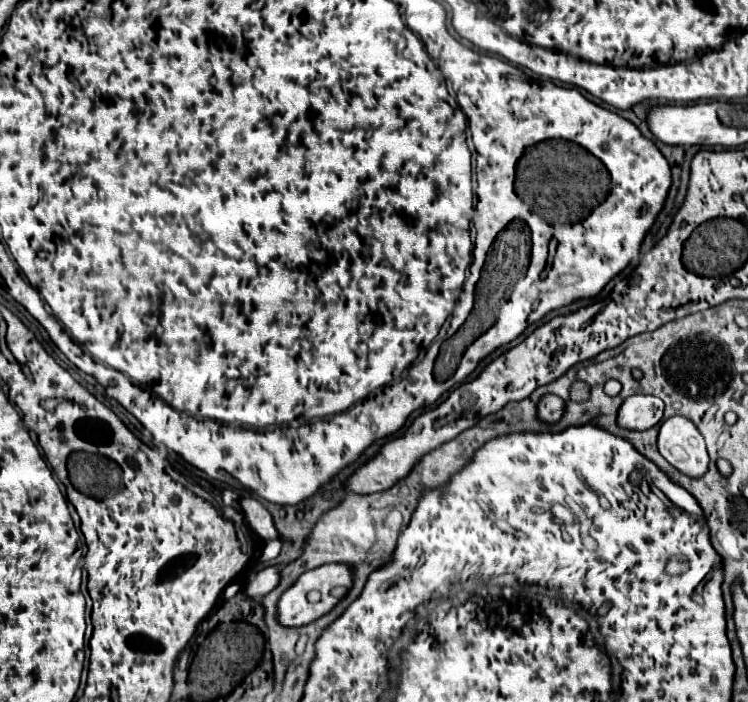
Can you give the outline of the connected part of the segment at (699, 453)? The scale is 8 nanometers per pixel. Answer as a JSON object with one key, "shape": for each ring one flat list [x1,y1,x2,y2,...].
{"shape":[[681,415,663,421,659,429,659,453,689,477,705,475,709,465,703,435,687,417]]}

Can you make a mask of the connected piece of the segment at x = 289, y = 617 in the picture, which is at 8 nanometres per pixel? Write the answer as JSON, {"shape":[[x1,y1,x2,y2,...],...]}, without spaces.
{"shape":[[321,565,317,569,311,569,307,573,303,573,281,597,277,603,277,621,283,627,301,627,301,625,309,625,311,621,315,621,317,617,329,613,329,609,333,609,333,605,337,605,337,601,345,595,345,589,349,589,349,569,345,569,343,565]]}

